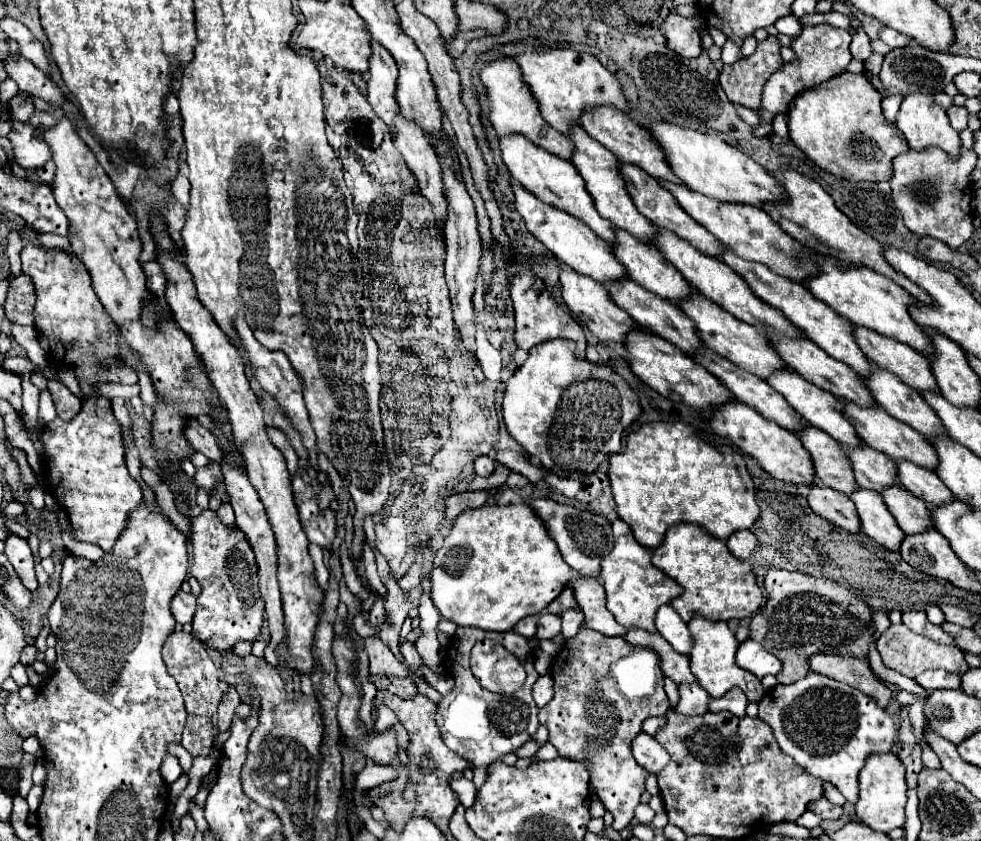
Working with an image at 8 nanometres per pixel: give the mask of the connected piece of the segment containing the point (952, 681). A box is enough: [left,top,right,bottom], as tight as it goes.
[915,670,961,692]

